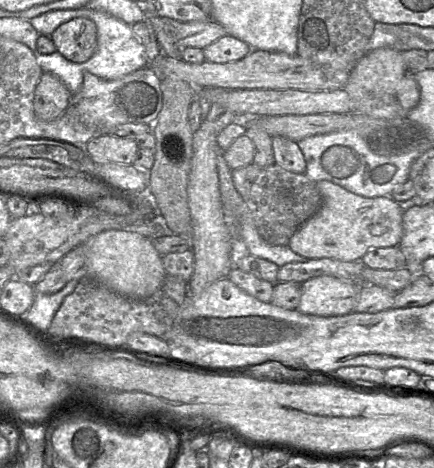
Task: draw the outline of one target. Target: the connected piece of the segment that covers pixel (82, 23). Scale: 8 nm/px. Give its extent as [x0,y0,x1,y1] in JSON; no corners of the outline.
[50,18,97,63]

